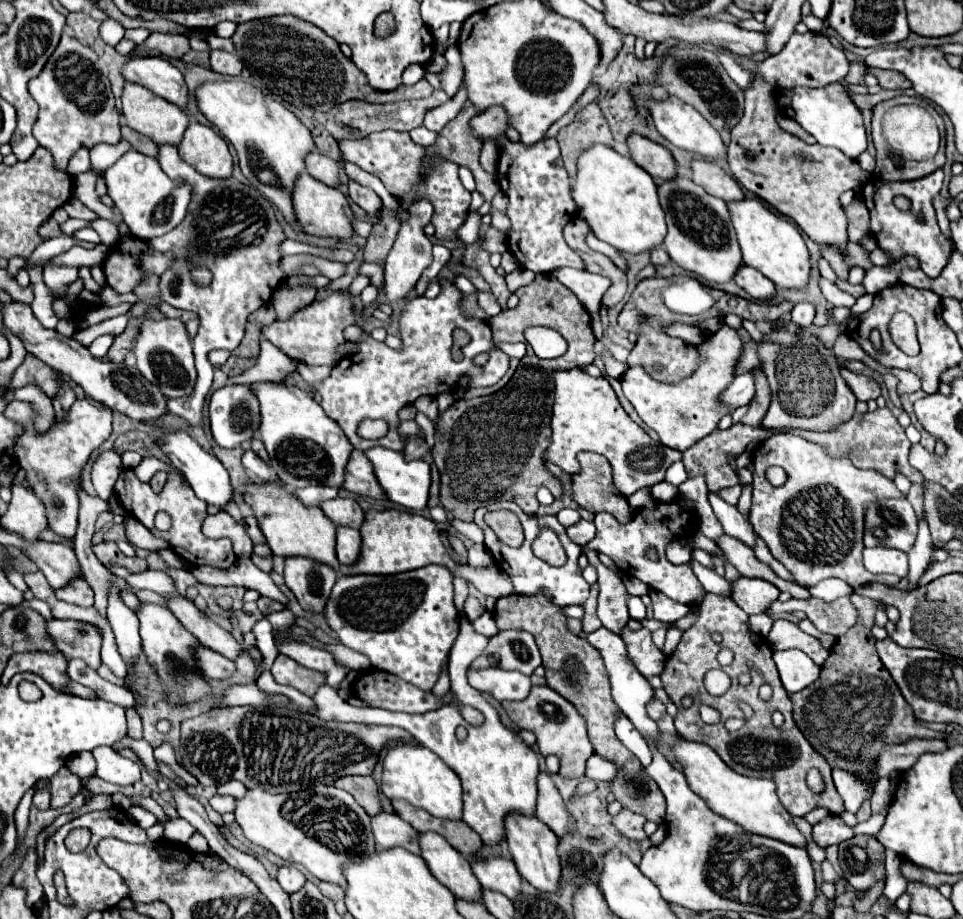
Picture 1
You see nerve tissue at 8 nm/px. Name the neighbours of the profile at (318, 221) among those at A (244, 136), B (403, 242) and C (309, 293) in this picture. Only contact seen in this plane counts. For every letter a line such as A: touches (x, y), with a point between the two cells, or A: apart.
A: touches (292, 202)
B: apart
C: apart

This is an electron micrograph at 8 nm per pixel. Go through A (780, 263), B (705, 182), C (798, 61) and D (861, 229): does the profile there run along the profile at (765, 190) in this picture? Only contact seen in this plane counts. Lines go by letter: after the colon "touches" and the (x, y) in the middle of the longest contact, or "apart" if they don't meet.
A: touches (790, 220)
B: touches (733, 176)
C: touches (764, 79)
D: touches (847, 223)

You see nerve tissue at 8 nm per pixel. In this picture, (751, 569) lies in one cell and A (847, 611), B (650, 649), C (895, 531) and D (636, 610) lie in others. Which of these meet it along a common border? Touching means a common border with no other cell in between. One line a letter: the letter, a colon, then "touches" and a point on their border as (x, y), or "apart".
A: touches (801, 598)
B: apart
C: apart
D: apart

